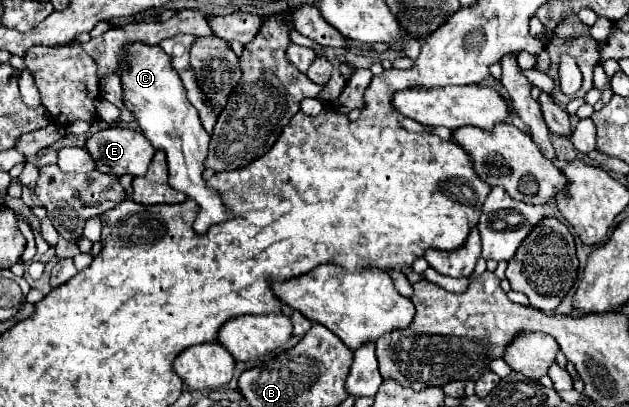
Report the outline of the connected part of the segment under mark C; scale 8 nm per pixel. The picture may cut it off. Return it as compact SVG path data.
M133 44L119 60L119 70L125 94L125 106L137 116L143 134L157 150L165 150L169 164L169 186L187 194L197 202L199 214L193 222L197 234L205 234L209 226L229 220L233 214L225 208L221 194L207 186L203 180L205 156L209 148L209 134L201 126L199 114L185 96L179 74L171 66L171 58L159 46Z

